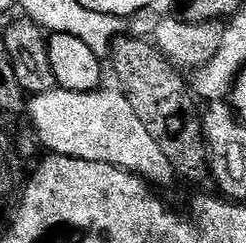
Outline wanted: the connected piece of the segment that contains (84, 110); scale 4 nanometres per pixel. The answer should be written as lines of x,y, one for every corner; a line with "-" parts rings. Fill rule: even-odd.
55,89
33,96
28,103
28,116
30,115
30,123
34,126
35,133
38,134
37,142
39,144
42,142
44,146
50,147
46,149
55,155
67,155
84,161
100,161
104,165
112,165
130,171
158,189
172,186
174,179
176,180
174,166
168,161
168,157
164,157
160,145
152,141
152,133
144,129
144,121
136,117
136,109
132,109
128,97
118,89
106,90
76,93

